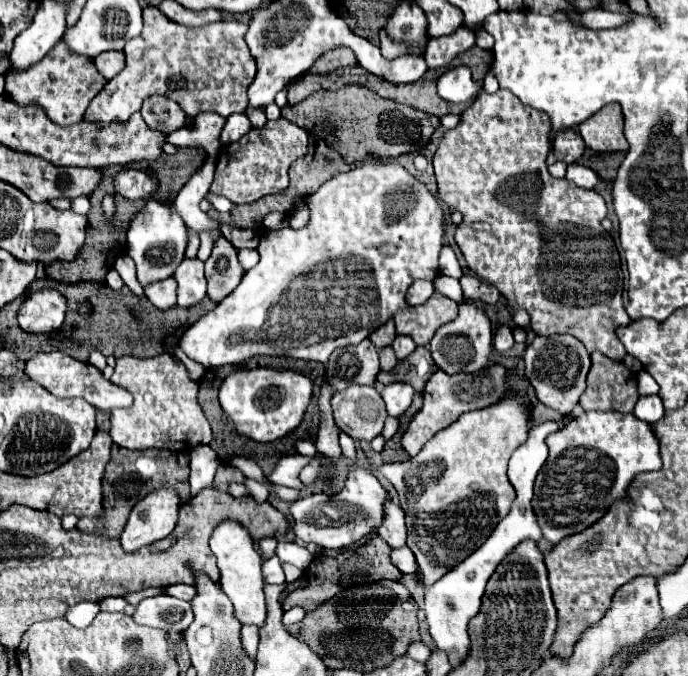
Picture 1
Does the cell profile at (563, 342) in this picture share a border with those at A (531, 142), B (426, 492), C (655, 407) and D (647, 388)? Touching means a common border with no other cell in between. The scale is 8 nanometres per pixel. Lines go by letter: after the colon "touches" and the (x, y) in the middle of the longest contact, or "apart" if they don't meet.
A: touches (567, 334)
B: touches (530, 384)
C: apart
D: apart

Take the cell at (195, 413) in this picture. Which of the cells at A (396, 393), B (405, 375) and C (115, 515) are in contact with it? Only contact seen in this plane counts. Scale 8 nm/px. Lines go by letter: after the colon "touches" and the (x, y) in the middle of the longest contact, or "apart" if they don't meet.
A: apart
B: apart
C: touches (144, 449)

